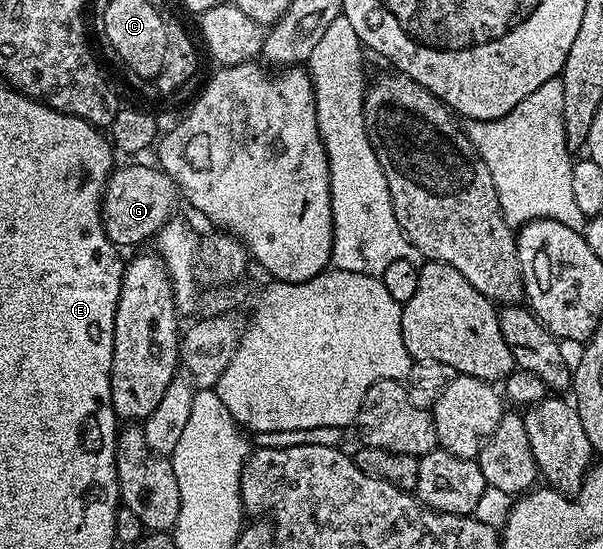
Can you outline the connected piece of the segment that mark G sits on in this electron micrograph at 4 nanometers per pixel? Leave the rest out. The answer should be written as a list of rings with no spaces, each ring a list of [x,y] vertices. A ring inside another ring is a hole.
[[[154,165],[121,166],[112,169],[107,179],[101,209],[107,239],[117,247],[126,248],[139,246],[146,238],[154,239],[176,213],[175,205],[181,202],[181,195],[175,181]]]

